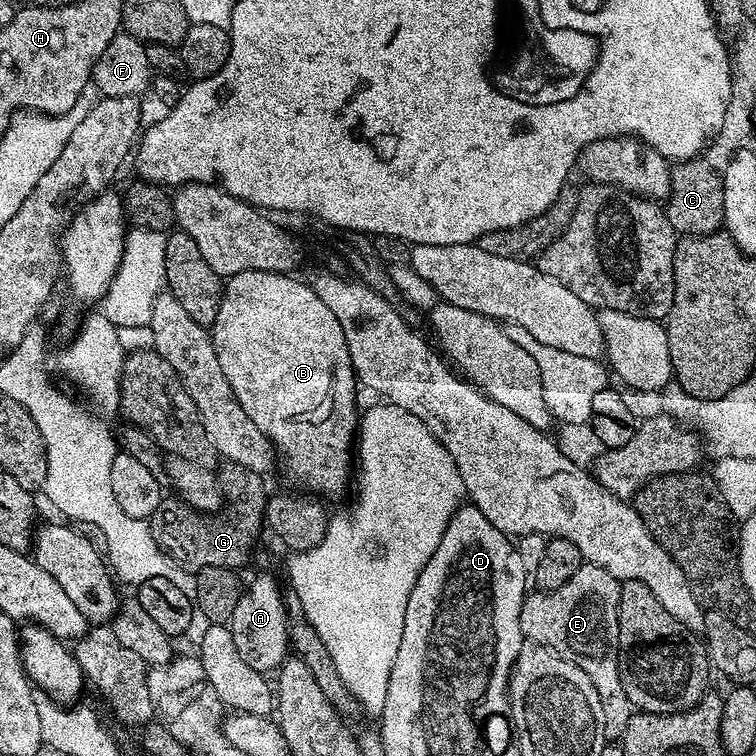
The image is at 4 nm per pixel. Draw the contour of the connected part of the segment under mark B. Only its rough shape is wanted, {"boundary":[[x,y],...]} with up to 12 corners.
{"boundary":[[227,277],[218,366],[289,478],[340,496],[358,381],[334,310]]}

